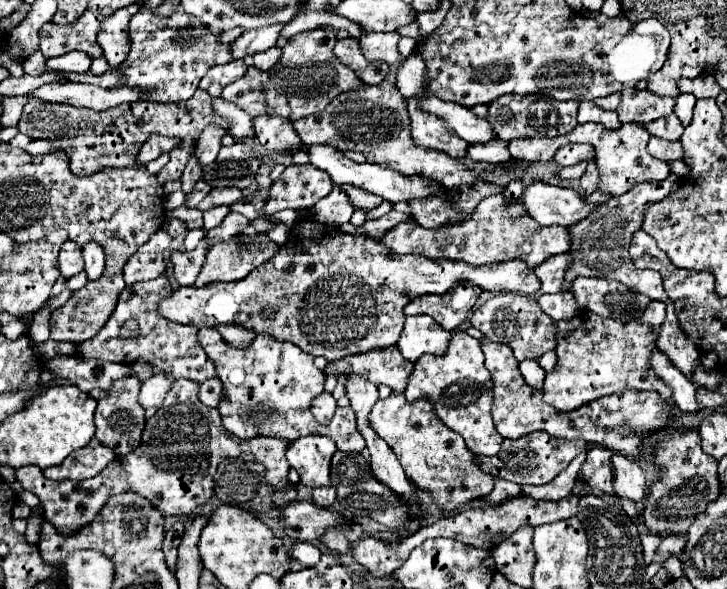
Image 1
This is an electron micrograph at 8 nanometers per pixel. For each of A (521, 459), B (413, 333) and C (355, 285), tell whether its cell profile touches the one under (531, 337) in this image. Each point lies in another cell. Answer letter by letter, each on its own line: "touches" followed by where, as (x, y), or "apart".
A: apart
B: apart
C: touches (516, 294)

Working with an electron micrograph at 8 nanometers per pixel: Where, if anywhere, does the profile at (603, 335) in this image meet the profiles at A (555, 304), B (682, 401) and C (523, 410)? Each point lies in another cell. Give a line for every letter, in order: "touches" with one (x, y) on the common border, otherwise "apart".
A: touches (571, 318)
B: touches (660, 376)
C: touches (600, 397)

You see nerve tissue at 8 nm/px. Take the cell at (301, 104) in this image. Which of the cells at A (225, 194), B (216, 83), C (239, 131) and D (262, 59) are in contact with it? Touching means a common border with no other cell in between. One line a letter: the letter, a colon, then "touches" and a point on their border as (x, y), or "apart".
A: apart
B: touches (233, 82)
C: touches (237, 106)
D: touches (269, 68)

